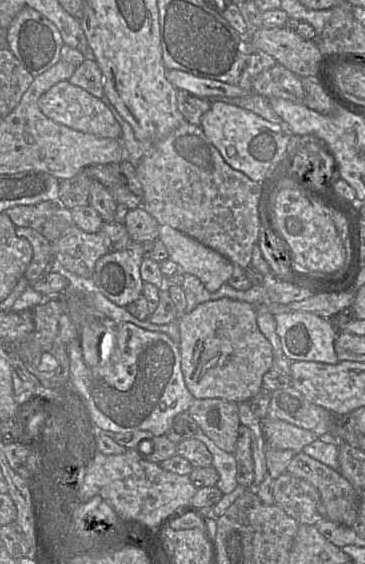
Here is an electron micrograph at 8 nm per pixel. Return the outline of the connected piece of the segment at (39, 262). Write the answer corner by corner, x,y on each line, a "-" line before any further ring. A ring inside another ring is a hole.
16,226
16,234
28,239
33,247
33,258
25,272
25,277
32,284
49,269
54,268
52,242
30,227

